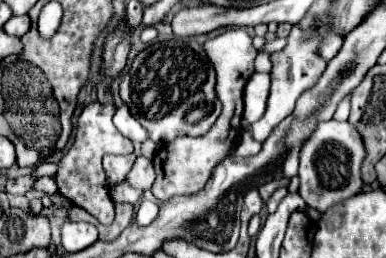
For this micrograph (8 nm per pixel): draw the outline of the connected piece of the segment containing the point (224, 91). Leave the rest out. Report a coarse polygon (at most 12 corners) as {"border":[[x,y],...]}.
{"border":[[241,28],[203,44],[223,112],[205,136],[179,136],[153,158],[161,202],[211,178],[241,134],[257,50]]}

